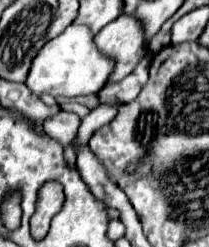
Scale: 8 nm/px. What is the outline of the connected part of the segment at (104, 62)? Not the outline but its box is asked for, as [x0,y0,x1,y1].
[25,24,115,98]

